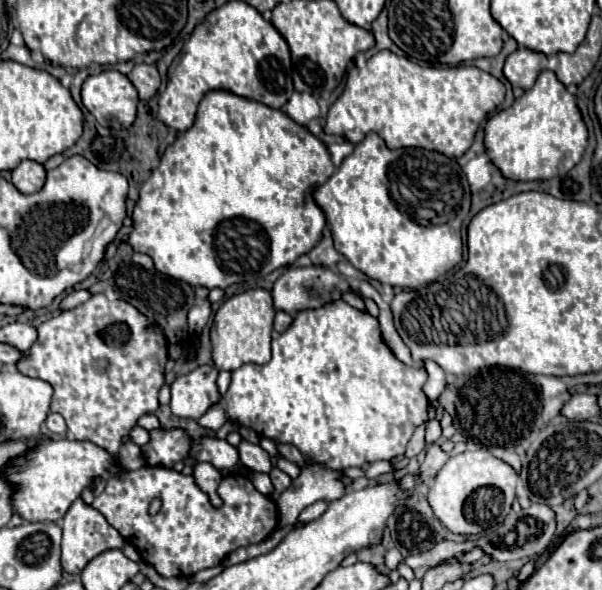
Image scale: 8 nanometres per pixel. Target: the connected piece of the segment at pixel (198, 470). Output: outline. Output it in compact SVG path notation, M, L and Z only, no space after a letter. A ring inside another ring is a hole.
M197 463L193 467L193 479L195 479L197 487L209 495L211 504L220 507L222 501L217 495L216 489L221 481L221 471L217 471L211 463Z

